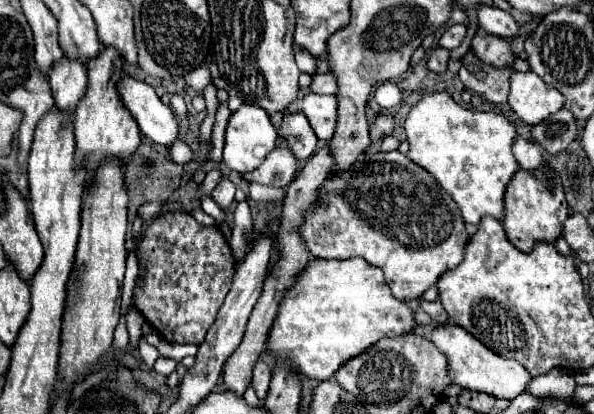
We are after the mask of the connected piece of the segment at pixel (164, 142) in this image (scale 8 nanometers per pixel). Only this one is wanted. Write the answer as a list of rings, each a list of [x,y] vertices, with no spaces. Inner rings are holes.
[[[124,76],[118,84],[122,102],[136,118],[140,132],[152,142],[170,148],[178,140],[178,122],[170,106],[166,106],[152,86]]]

